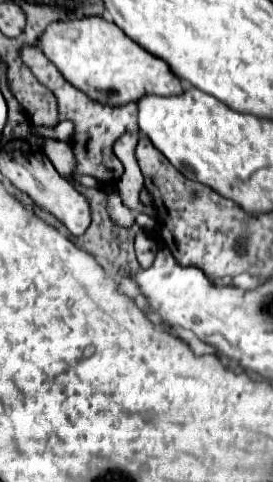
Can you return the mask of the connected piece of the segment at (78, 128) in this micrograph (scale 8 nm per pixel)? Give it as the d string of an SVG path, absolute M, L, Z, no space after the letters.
M23 45L19 49L19 55L23 63L33 71L39 83L43 83L55 97L57 97L57 109L59 109L59 121L73 121L73 139L71 139L71 149L75 153L75 171L73 175L89 175L99 181L101 187L115 187L117 181L123 175L123 165L113 153L113 143L119 135L125 131L139 131L137 129L137 105L135 103L125 103L125 105L103 105L97 101L91 101L83 91L67 83L57 67L41 53L37 45Z

